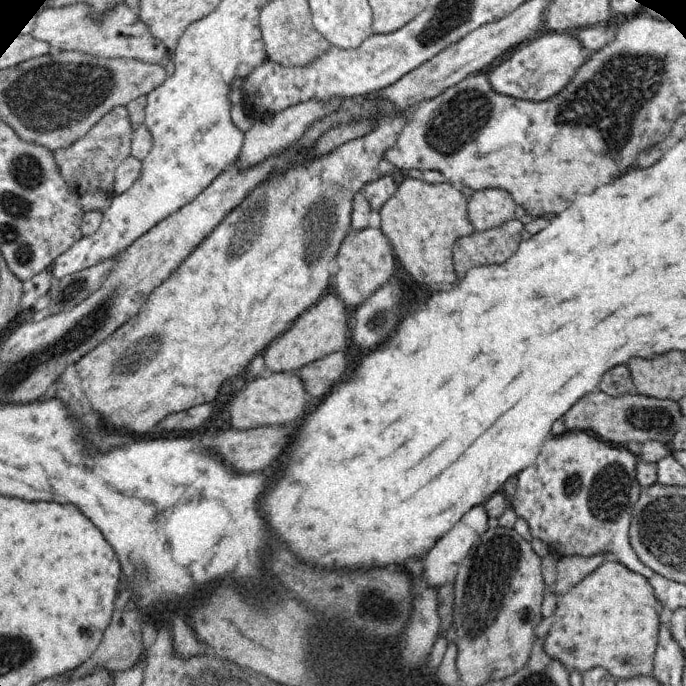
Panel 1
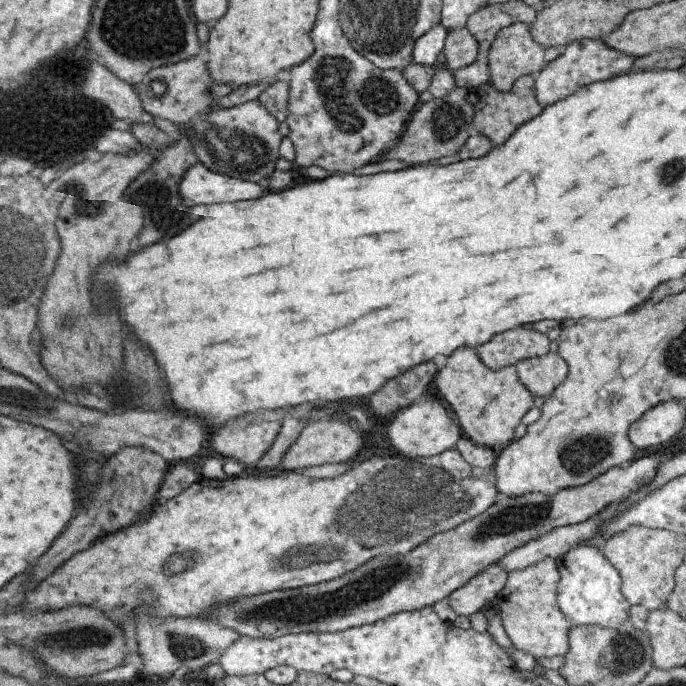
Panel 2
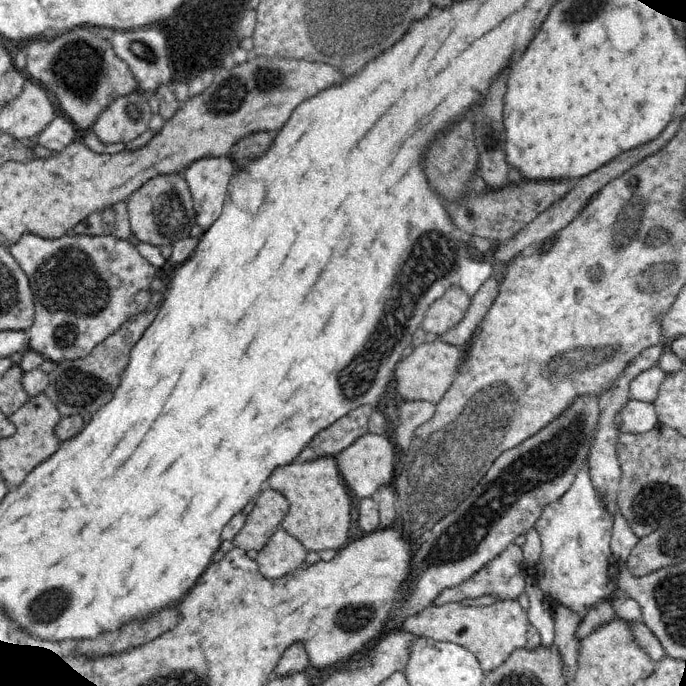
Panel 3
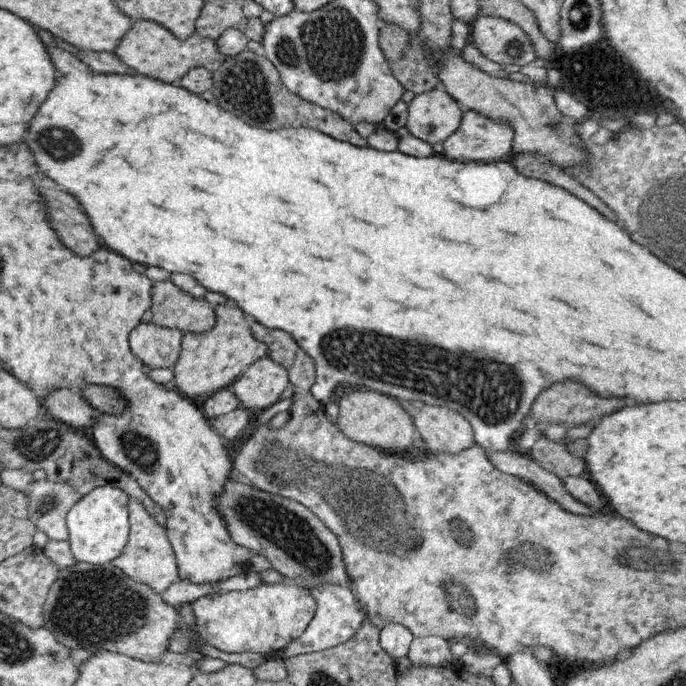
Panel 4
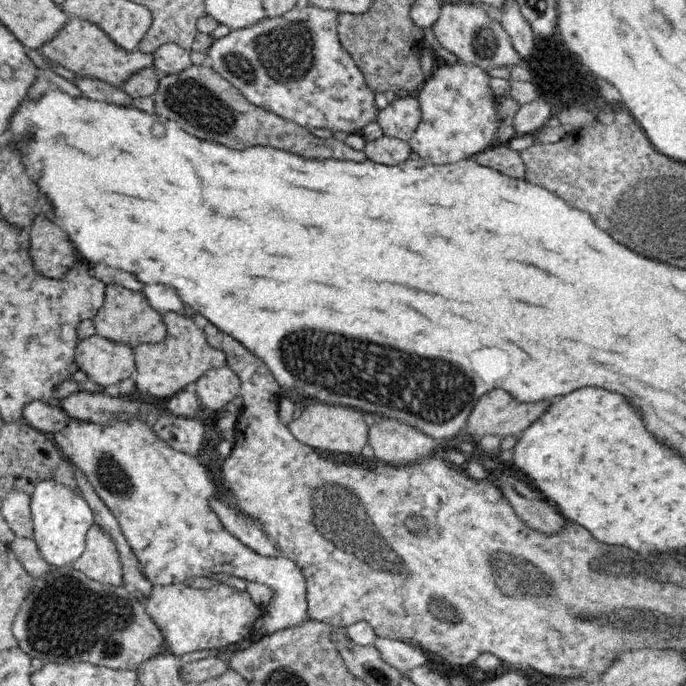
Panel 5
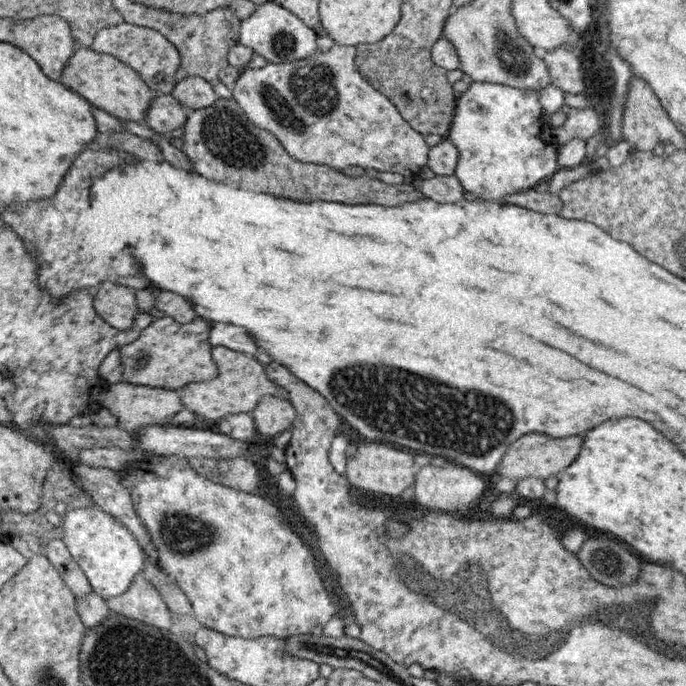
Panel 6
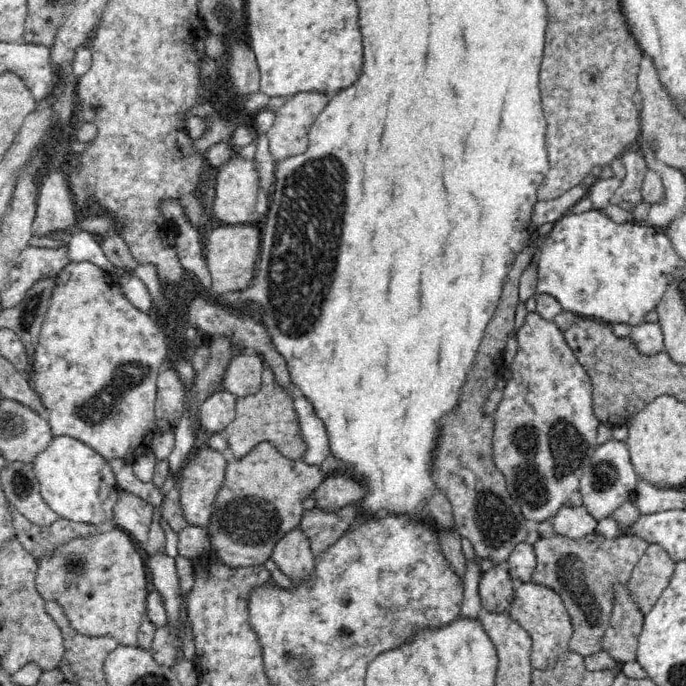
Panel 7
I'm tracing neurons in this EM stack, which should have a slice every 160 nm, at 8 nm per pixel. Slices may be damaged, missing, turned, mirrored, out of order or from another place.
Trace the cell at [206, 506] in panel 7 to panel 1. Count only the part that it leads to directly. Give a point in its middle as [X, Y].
[486, 209]

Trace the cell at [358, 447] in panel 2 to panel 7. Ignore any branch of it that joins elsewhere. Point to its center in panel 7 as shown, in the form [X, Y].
[230, 255]

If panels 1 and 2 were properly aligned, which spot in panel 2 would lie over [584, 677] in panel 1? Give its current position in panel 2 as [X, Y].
[204, 5]

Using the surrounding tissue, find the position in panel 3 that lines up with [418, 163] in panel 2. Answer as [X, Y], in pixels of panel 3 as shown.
[113, 381]

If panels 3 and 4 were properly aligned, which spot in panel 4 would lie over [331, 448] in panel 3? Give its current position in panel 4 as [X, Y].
[270, 347]

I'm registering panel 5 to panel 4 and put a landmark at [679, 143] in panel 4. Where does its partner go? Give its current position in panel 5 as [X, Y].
[636, 145]

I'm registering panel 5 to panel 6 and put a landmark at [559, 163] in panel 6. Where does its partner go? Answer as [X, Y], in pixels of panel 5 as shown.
[518, 129]

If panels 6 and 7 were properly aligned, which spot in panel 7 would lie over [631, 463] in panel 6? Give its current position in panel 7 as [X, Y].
[325, 34]

